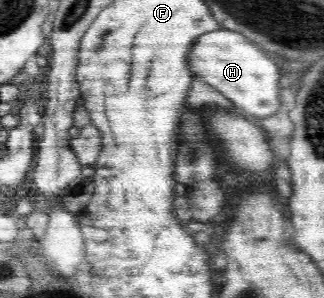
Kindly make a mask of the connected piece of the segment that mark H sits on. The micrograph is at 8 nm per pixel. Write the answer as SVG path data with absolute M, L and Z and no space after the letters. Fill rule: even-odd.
M224 28L214 29L200 35L188 53L188 68L190 68L190 74L194 76L194 79L199 78L214 87L225 98L231 100L233 105L245 111L248 117L253 116L257 121L274 116L281 109L279 81L280 75L283 73L282 69L278 69L278 67L282 67L282 65L274 63L272 57L266 55L265 50L260 49L255 43L246 41L246 38L242 37L240 33Z

